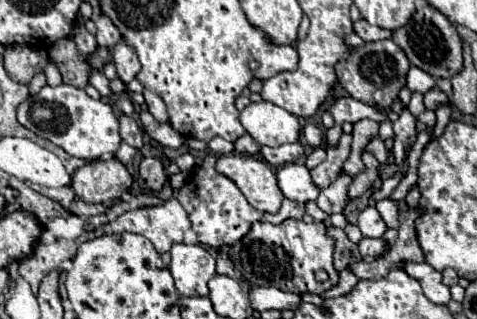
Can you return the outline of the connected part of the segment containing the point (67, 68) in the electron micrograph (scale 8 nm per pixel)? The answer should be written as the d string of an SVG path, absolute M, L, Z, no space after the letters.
M70 37L56 41L48 55L56 61L64 83L80 89L88 87L92 71L104 71L104 67L110 63L110 47L96 47L92 55L82 55Z

